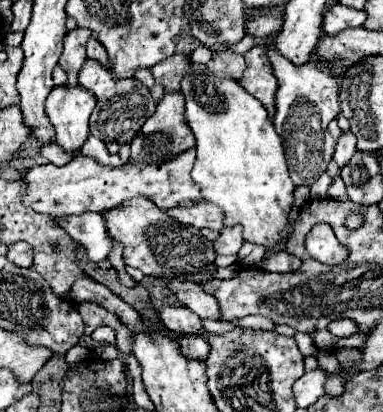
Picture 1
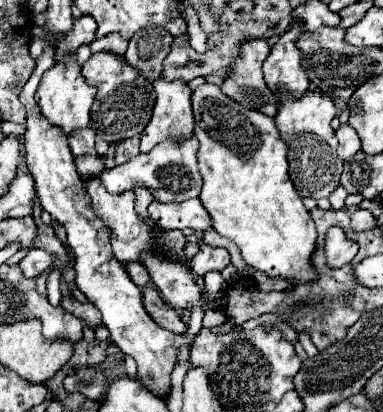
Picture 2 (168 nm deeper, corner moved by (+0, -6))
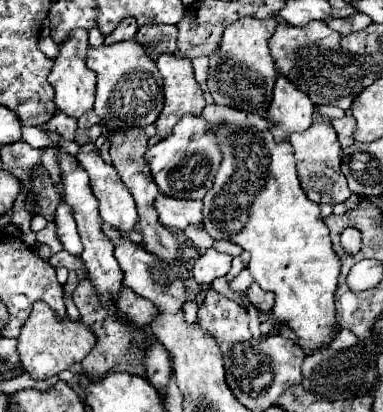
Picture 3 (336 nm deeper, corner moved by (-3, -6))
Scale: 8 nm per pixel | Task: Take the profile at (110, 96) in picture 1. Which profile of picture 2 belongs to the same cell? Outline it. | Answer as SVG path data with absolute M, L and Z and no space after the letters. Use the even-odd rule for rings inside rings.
M97 52L83 64L83 76L99 90L91 108L91 128L97 130L99 138L115 142L137 136L145 130L155 106L155 90L137 68L133 68L123 56L115 56L113 52ZM123 82L139 82L139 86Z

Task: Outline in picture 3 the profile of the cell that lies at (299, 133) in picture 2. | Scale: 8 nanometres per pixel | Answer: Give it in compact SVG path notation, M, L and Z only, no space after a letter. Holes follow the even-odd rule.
M314 120L306 132L296 132L294 136L290 136L290 142L294 146L296 170L298 170L298 178L300 178L300 184L302 184L302 190L306 192L306 196L316 204L344 202L350 196L350 190L348 190L346 178L340 170L342 148L338 144L338 138L334 136L332 124L328 124L324 120Z

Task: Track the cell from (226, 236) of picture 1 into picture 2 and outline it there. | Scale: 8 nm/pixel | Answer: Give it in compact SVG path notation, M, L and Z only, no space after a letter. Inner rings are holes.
M195 234L186 237L189 242L199 244L199 252L195 258L191 258L191 272L197 276L205 276L207 272L221 272L225 266L229 266L229 252L225 248L215 248L215 246L207 246L202 239Z

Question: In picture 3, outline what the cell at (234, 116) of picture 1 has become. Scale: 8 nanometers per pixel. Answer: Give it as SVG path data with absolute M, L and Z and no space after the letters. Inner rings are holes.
M208 104L202 110L202 116L222 150L222 164L218 168L216 180L210 192L204 196L204 230L214 240L230 240L250 252L250 272L254 280L262 290L276 294L276 304L272 308L274 318L286 322L296 332L298 344L302 348L314 350L328 344L336 336L334 292L338 286L340 260L334 254L328 228L320 216L320 208L308 200L300 188L292 144L288 140L276 142L270 132L274 124L258 114L248 114L220 104Z

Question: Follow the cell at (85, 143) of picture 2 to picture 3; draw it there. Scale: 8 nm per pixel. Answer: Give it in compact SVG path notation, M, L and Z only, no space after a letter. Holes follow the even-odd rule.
M56 112L56 114L50 118L48 128L60 132L62 138L66 138L66 140L74 140L74 138L76 138L76 130L78 130L76 120L72 120L70 116L66 116L66 114L62 114L62 112Z

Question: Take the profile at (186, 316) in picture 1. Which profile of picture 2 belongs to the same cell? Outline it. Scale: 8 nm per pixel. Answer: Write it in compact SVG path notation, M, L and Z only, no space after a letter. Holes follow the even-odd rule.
M147 284L141 288L143 294L143 306L147 310L147 314L165 330L175 332L175 334L183 334L185 332L185 324L179 318L179 314L167 304L163 302L161 294L157 292L157 288L153 284Z

